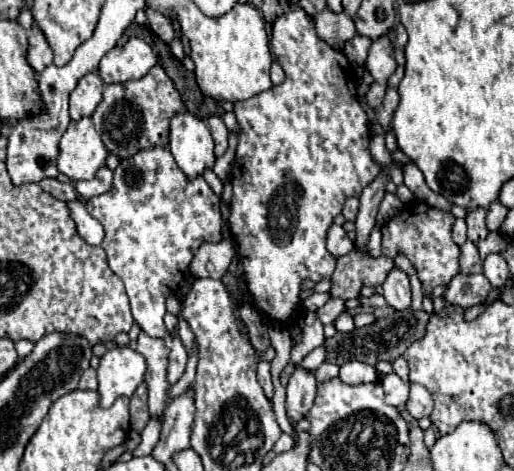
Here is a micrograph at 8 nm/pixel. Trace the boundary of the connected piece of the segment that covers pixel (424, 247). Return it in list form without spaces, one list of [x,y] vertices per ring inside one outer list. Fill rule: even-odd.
[[[415,202],[415,204],[409,204],[407,210],[403,210],[397,218],[393,218],[381,228],[381,234],[383,234],[381,252],[391,258],[403,252],[415,266],[425,296],[431,296],[435,286],[449,284],[451,278],[461,272],[459,270],[461,250],[451,238],[453,222],[455,222],[455,216],[449,210],[439,210],[425,202]]]

